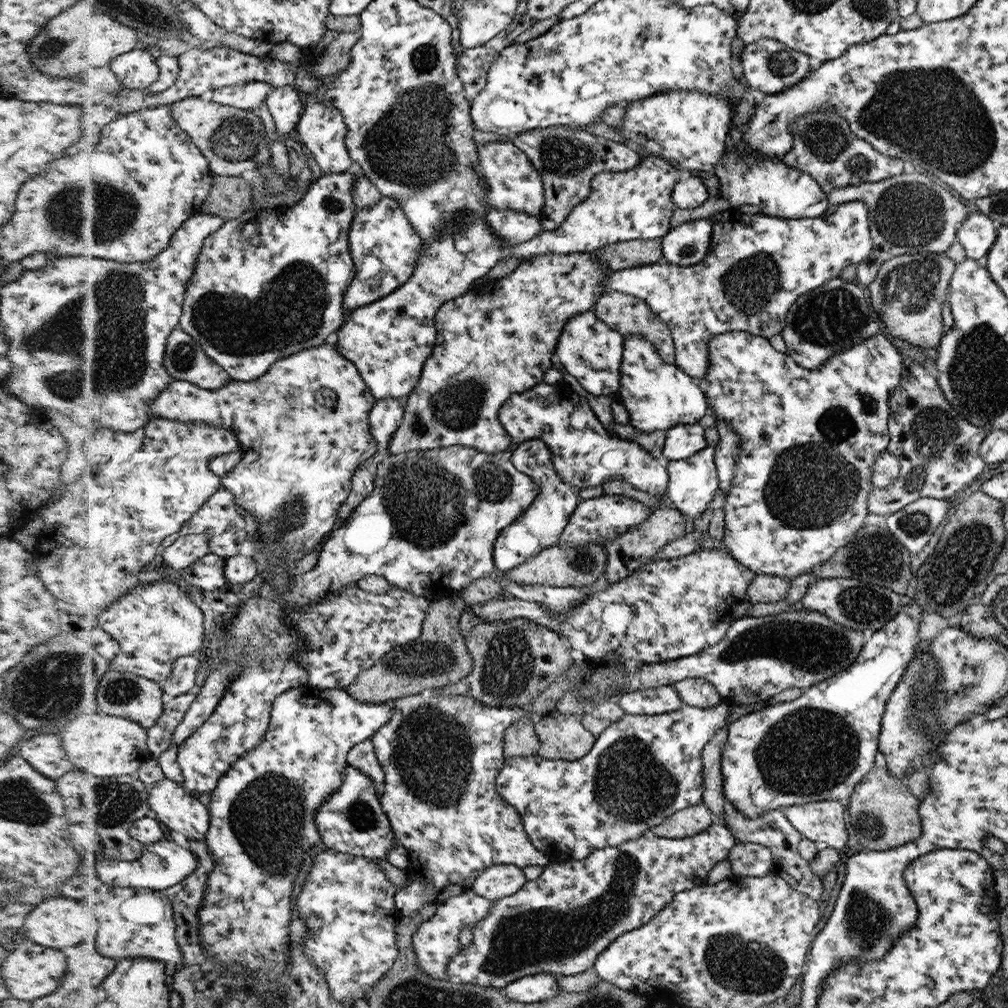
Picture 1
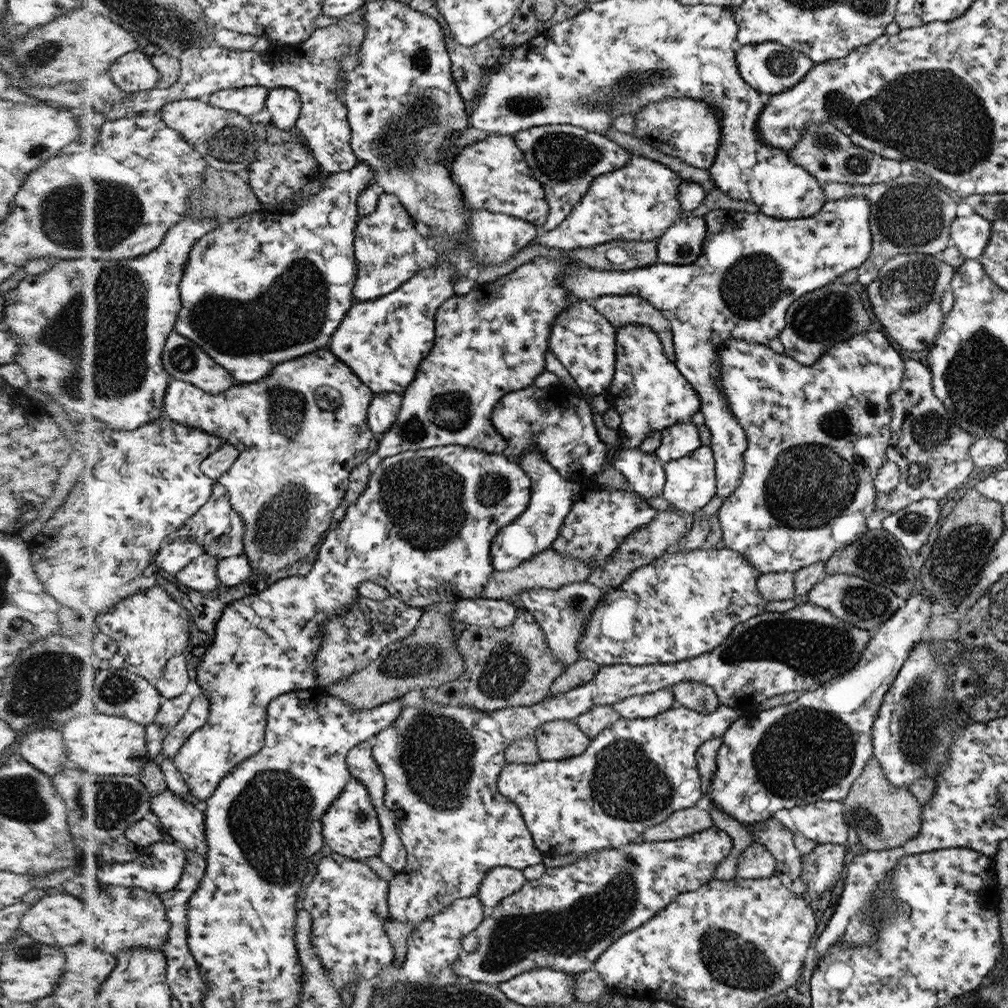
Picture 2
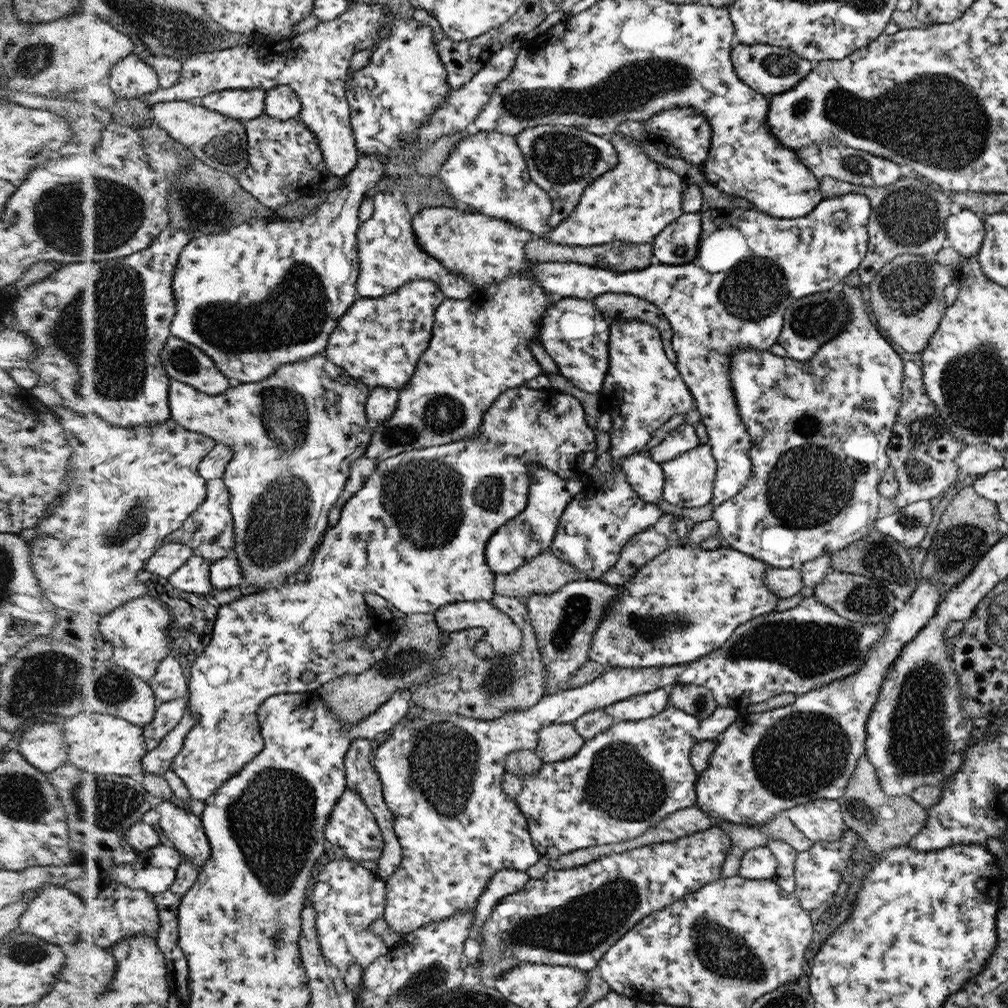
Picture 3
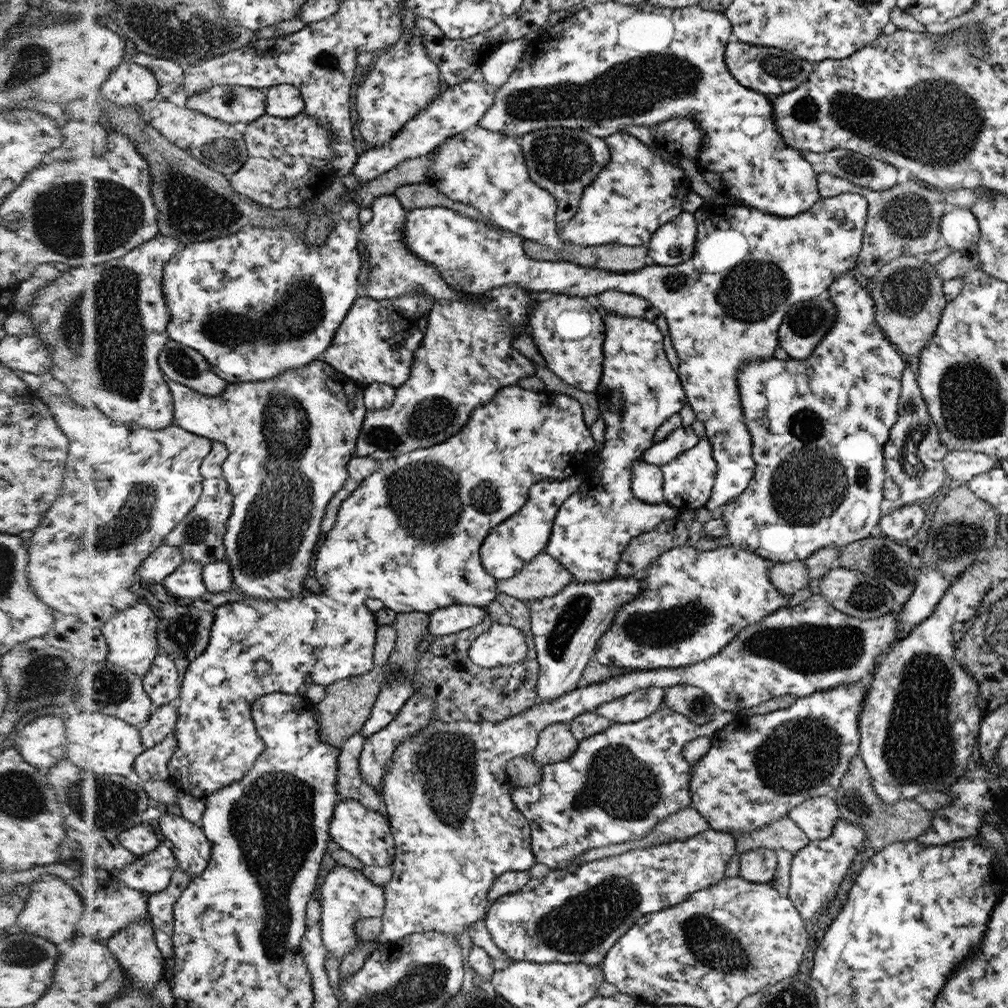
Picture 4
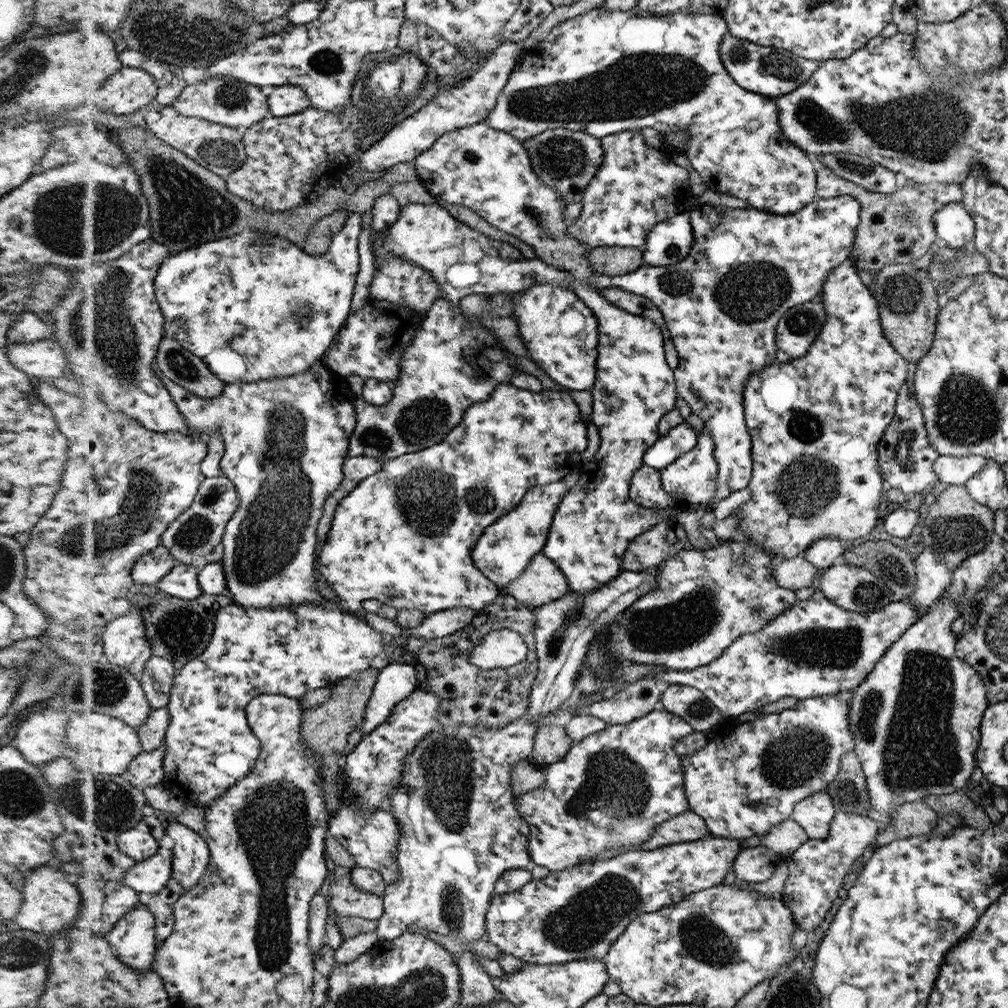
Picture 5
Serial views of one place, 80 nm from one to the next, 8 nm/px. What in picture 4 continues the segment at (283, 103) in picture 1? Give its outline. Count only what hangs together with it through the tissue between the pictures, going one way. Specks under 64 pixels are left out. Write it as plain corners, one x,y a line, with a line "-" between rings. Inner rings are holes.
293,84
271,87
268,91
268,112
272,116
294,118
307,110
303,92

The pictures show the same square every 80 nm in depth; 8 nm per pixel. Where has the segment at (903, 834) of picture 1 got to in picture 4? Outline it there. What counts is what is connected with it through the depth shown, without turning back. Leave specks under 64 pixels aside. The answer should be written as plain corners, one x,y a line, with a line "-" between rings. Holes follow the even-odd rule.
859,755
852,758
850,770
843,776
842,786
836,791
834,799
838,801
840,816
844,820
862,827
867,832
867,839
870,840
871,846
876,851
890,843
908,842
916,839
931,827
934,818
931,811
925,809
923,805
918,804
914,799
901,799
890,804
884,801
876,793
870,771

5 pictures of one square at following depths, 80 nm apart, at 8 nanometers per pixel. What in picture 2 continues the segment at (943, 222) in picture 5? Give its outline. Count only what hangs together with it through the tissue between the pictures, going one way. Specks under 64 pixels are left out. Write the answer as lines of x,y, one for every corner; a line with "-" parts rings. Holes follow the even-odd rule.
979,214
960,217
951,224
954,246
964,258
977,260
983,254
990,238
991,221

